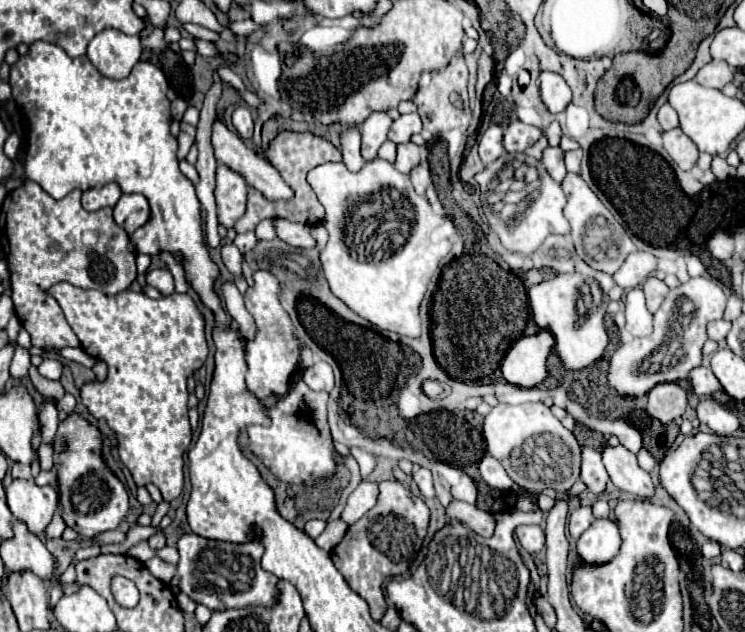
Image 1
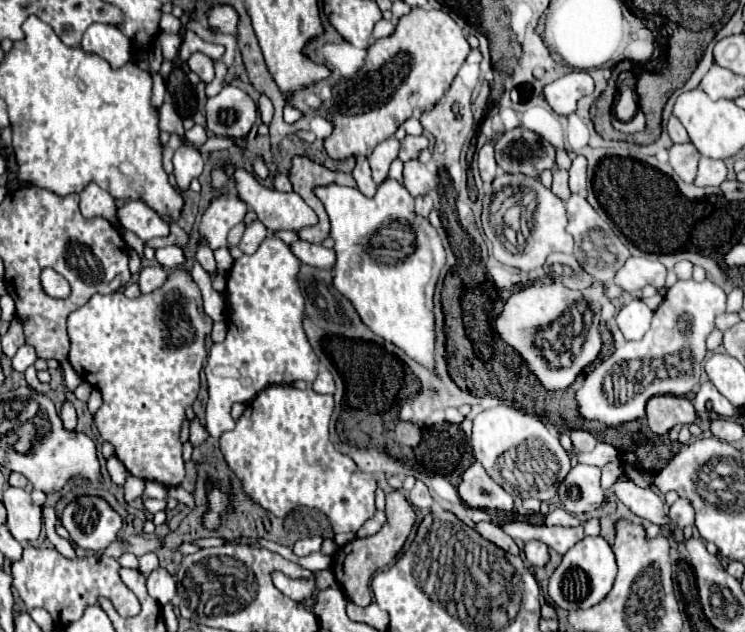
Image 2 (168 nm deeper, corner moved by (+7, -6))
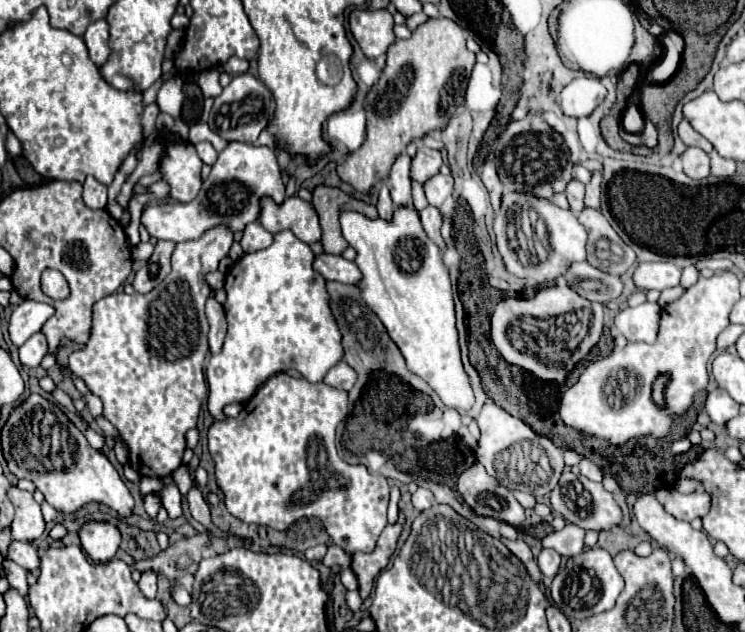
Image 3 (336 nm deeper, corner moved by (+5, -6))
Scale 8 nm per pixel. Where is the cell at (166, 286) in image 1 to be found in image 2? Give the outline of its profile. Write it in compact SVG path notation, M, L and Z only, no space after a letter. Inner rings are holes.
M161 265L143 267L141 273L139 273L141 293L153 293L153 291L157 291L157 287L163 287L165 279L167 279L167 271Z

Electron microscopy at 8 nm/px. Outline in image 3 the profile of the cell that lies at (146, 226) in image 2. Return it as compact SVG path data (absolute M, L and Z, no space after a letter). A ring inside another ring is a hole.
M231 141L219 153L219 159L213 163L209 177L203 181L203 187L193 201L149 205L141 215L141 223L151 237L173 243L199 239L203 231L209 231L211 227L227 227L227 231L235 233L243 231L247 223L259 219L263 197L273 199L277 205L285 201L285 185L281 181L275 151L265 145Z

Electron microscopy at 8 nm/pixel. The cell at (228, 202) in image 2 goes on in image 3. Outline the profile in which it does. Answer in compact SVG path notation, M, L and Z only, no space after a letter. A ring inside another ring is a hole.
M213 229L197 241L177 243L171 259L173 269L165 281L145 295L113 293L97 301L93 305L91 339L83 349L69 355L71 373L103 401L105 419L109 419L119 429L123 441L129 447L129 463L143 477L171 475L181 465L185 433L197 425L201 405L207 397L207 383L203 375L205 357L209 353L209 323L205 317L205 301L211 289L207 287L205 275L217 271L219 261L227 257L231 243L233 233L227 229Z

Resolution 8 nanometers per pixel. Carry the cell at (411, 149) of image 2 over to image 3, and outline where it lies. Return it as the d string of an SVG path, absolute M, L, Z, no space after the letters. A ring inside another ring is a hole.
M419 147L413 163L411 163L411 177L417 183L425 183L427 179L431 179L431 175L439 173L439 167L443 165L441 153L429 147Z

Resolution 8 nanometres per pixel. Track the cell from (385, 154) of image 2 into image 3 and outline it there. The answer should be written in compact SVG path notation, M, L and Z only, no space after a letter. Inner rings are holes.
M399 155L387 179L393 203L397 207L411 207L411 159L409 155Z

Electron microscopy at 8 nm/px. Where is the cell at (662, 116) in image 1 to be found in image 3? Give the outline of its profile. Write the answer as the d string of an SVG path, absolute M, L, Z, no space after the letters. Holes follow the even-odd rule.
M683 119L681 121L681 125L679 125L679 137L683 139L683 143L685 145L695 145L695 147L701 147L703 151L711 151L713 147L711 147L711 143L707 141L707 139L703 139L691 125L689 125L689 121L687 119Z

